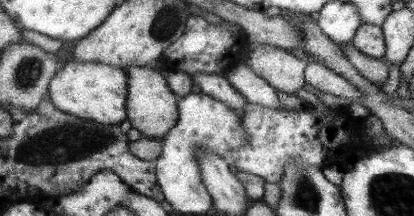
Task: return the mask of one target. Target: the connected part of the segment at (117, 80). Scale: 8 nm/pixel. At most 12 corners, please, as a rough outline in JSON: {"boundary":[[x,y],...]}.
{"boundary":[[101,62],[60,67],[47,96],[57,109],[120,125],[129,75]]}

